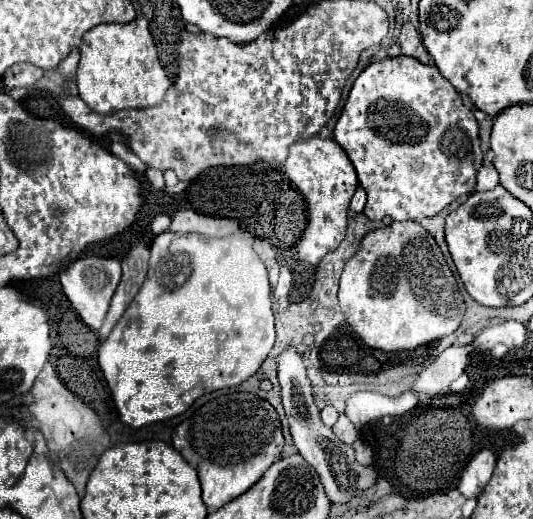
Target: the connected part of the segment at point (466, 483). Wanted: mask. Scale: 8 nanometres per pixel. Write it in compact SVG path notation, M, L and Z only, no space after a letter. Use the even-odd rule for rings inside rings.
M491 450L477 452L471 462L465 466L461 480L459 480L459 492L465 498L477 498L481 490L487 486L491 474L495 468L495 454Z

